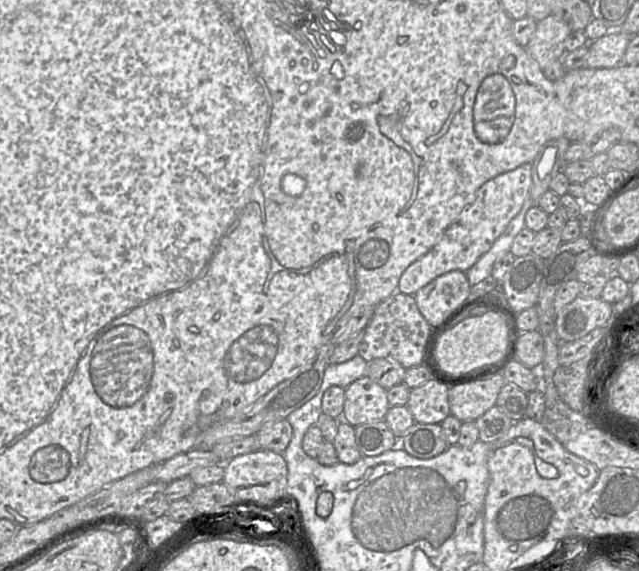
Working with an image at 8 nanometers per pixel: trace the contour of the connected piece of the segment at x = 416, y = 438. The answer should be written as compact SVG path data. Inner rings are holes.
M415 422L407 433L398 440L402 449L420 459L435 457L449 446L440 424Z

